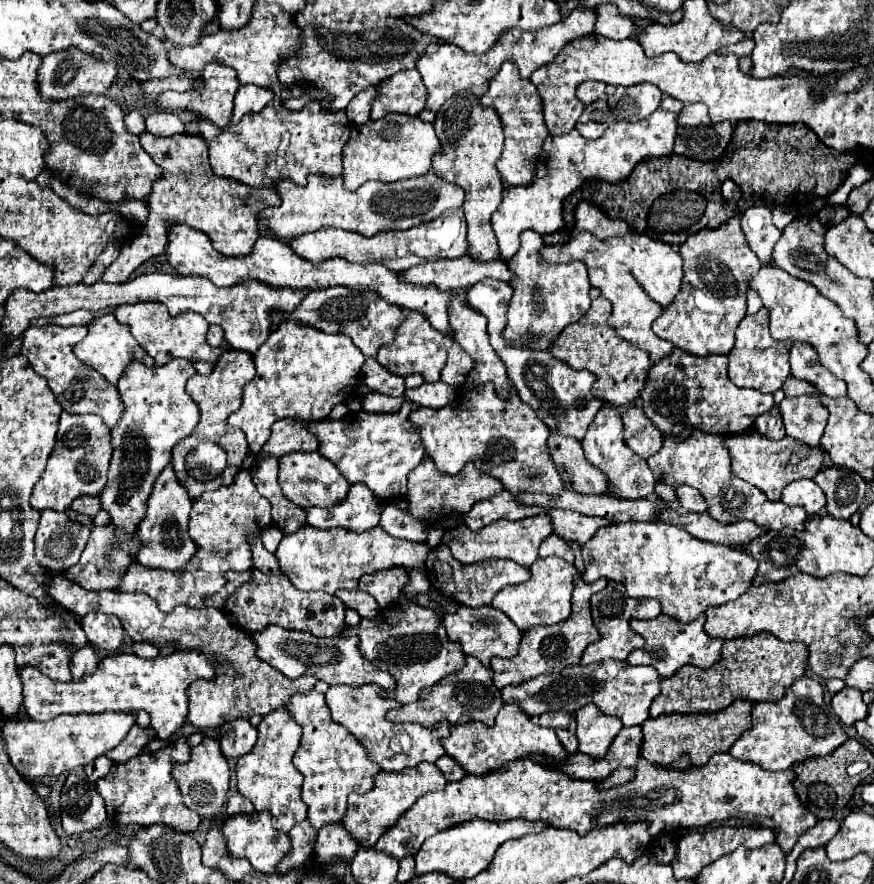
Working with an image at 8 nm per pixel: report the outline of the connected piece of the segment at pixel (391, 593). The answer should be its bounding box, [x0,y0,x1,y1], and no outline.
[358,568,408,608]

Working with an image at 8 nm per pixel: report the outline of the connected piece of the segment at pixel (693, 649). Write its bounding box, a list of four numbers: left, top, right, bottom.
[628,614,722,678]

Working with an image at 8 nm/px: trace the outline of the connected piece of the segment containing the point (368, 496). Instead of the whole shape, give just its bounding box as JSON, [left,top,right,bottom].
[308,484,384,532]

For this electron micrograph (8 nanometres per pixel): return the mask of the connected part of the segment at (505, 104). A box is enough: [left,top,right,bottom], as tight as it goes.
[480,62,548,186]

